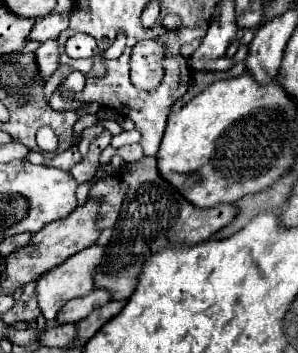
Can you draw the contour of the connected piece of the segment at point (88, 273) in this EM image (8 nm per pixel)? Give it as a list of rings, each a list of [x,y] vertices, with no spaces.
[[[93,245],[87,247],[75,255],[71,255],[67,261],[63,261],[61,265],[53,267],[51,271],[43,273],[37,283],[35,283],[35,293],[37,293],[37,303],[41,309],[41,315],[49,321],[55,319],[57,311],[73,297],[83,297],[89,291],[93,291],[93,267],[97,267],[97,259],[101,259],[101,247]]]

